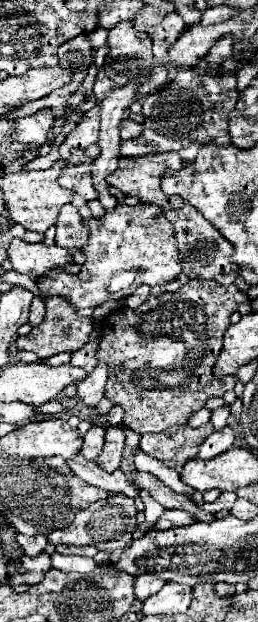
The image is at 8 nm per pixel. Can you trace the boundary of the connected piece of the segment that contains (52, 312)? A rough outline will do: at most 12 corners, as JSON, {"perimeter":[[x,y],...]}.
{"perimeter":[[62,296],[46,298],[44,320],[16,338],[40,360],[80,350],[92,332]]}

